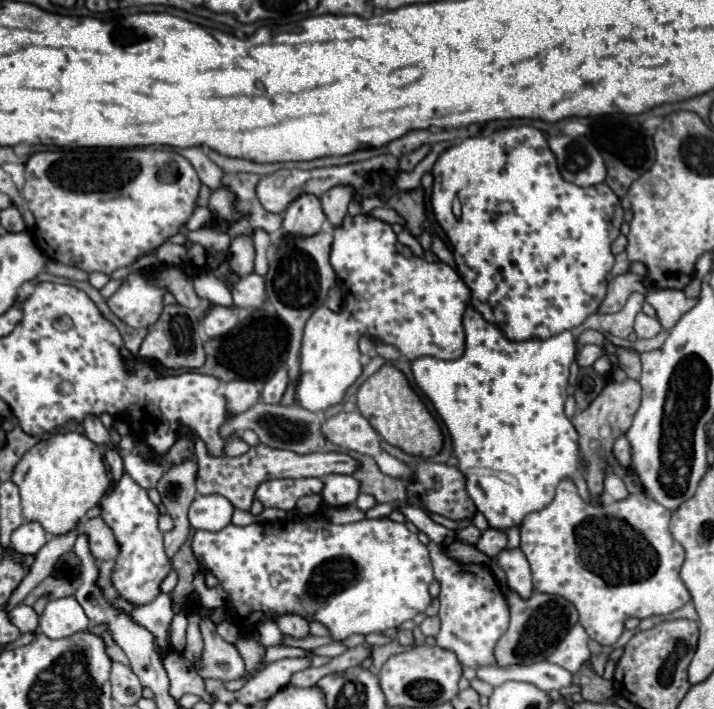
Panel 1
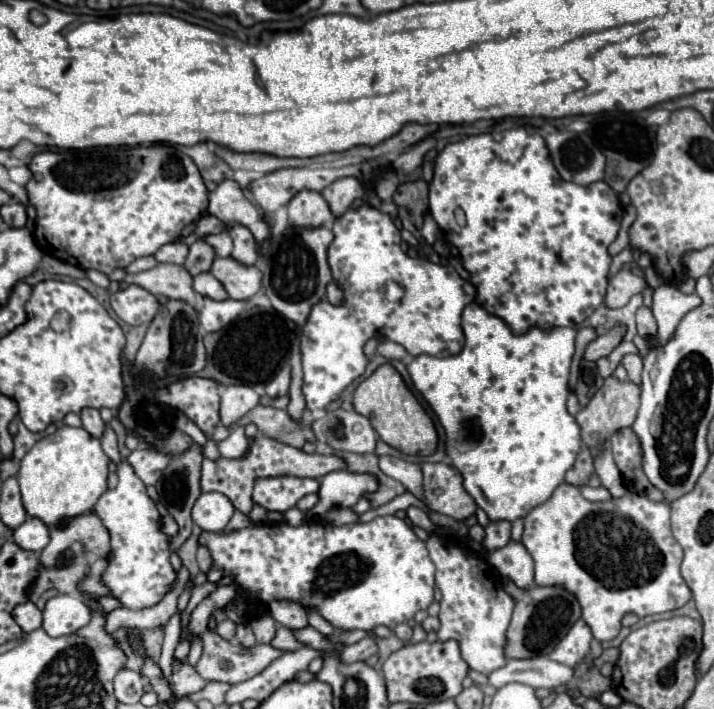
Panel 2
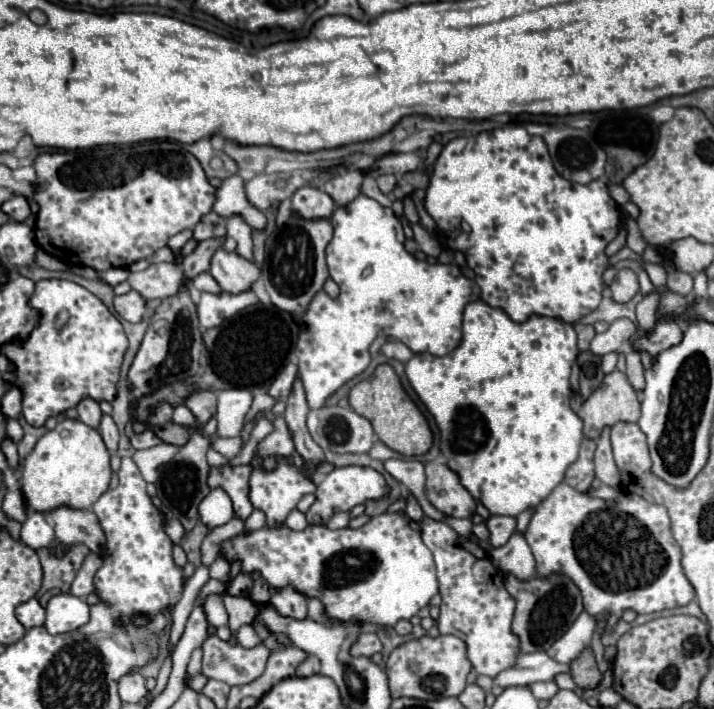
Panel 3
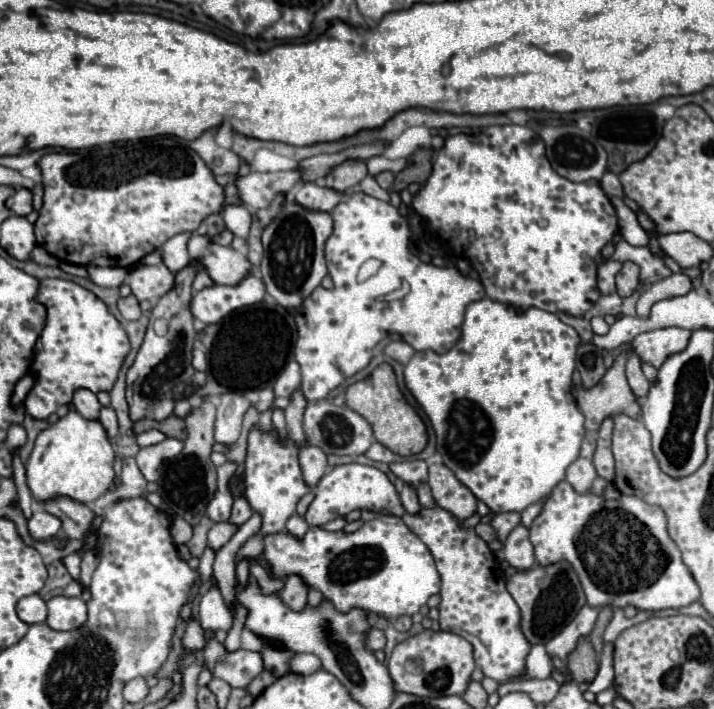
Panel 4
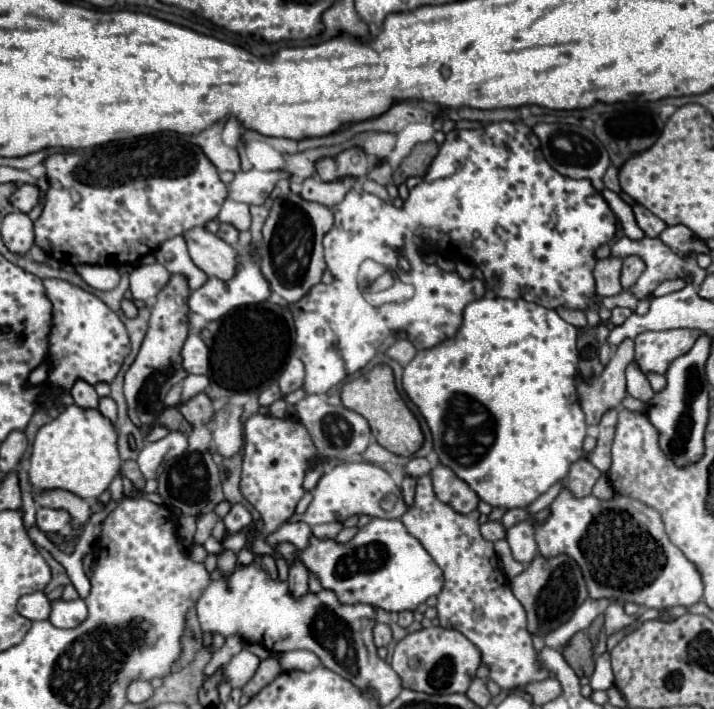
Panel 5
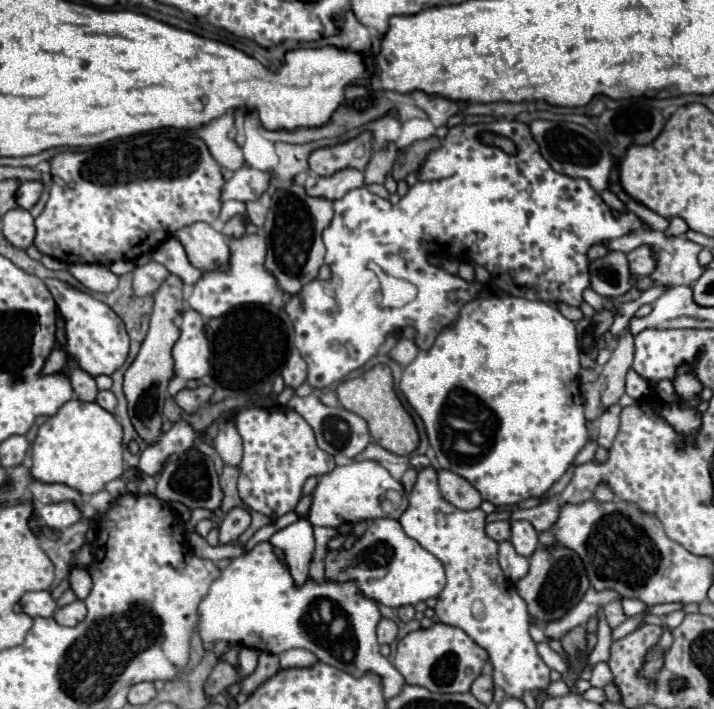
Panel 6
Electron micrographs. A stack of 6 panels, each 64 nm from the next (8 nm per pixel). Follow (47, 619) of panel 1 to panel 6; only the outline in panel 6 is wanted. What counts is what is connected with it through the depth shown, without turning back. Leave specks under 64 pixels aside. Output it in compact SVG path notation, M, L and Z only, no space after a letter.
M76 600L64 608L58 608L54 614L54 620L62 626L74 626L86 618L86 606L82 600Z

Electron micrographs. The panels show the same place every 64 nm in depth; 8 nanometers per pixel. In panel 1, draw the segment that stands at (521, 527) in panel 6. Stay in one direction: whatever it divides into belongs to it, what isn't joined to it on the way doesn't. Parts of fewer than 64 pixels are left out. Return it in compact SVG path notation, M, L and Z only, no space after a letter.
M506 548L494 556L494 562L498 568L504 570L508 576L508 586L518 592L522 598L528 598L532 594L532 574L530 564L520 548Z

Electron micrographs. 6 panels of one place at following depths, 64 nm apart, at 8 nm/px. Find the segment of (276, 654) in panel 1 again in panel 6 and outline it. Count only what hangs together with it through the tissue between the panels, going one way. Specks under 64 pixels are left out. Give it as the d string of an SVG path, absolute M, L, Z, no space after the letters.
M242 646L238 658L240 658L240 666L238 666L240 676L248 676L248 674L252 674L254 668L256 668L256 660L258 660L256 650L252 650L252 648L244 648L244 646Z

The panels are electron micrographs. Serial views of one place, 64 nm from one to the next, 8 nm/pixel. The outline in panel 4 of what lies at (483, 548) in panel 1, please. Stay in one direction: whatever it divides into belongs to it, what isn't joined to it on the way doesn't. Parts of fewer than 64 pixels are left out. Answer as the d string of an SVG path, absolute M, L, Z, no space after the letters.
M502 512L496 514L492 520L492 526L496 528L500 540L504 540L510 534L510 530L516 528L518 524L520 524L520 512Z

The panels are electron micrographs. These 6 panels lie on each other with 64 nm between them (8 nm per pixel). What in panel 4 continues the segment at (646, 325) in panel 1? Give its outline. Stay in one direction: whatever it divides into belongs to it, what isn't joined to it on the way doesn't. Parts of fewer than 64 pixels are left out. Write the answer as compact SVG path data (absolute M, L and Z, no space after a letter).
M672 274L656 284L652 284L650 290L646 290L640 300L638 300L638 306L636 306L636 312L638 316L648 316L650 314L650 308L654 302L658 300L664 300L664 298L670 298L670 296L680 296L680 294L686 294L688 290L692 288L692 282L688 276L684 274Z

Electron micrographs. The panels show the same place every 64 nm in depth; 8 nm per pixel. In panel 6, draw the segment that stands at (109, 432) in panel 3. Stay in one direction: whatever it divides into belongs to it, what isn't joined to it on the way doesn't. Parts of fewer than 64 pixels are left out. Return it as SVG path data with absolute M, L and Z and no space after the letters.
M100 390L98 396L96 396L96 402L102 408L106 408L108 412L114 412L114 408L116 408L116 396L114 396L112 390Z

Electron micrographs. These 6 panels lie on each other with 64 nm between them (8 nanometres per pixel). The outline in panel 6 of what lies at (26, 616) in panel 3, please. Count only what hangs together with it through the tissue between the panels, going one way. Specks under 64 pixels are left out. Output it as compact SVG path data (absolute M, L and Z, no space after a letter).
M40 590L40 592L26 592L20 600L24 612L32 618L36 616L52 616L56 612L56 600L52 598L52 594L48 590Z

